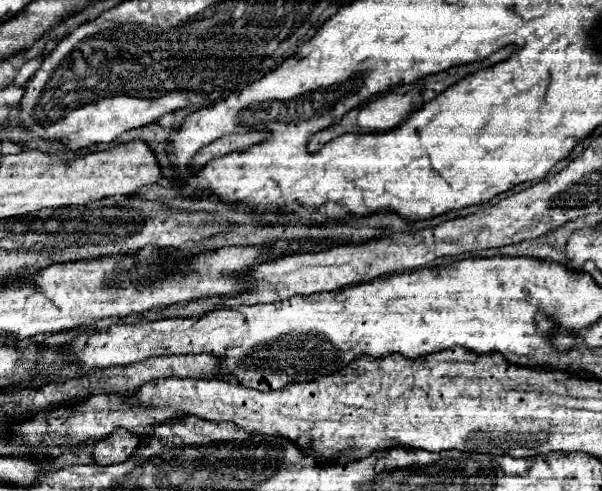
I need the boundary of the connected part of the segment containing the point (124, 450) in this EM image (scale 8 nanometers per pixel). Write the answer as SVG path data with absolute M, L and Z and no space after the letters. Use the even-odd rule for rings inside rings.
M116 431L108 439L94 443L92 457L96 465L122 463L136 451L138 445L140 445L140 439L136 439L136 435L126 435L126 431Z

